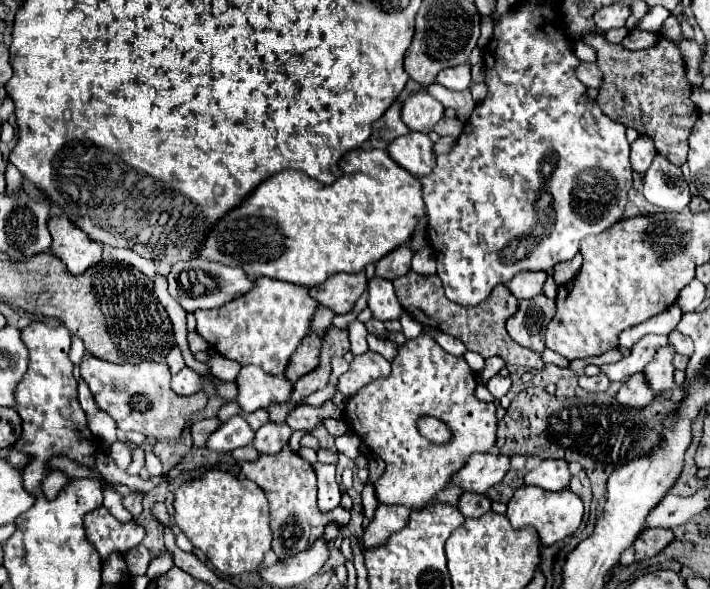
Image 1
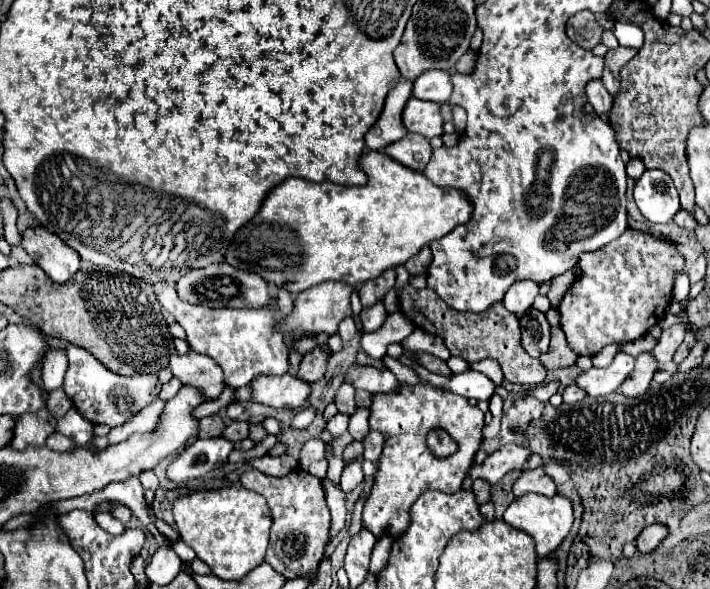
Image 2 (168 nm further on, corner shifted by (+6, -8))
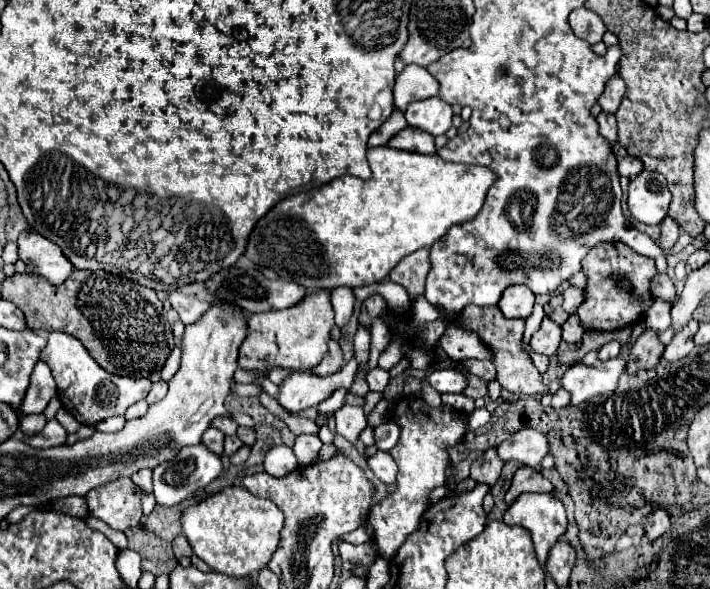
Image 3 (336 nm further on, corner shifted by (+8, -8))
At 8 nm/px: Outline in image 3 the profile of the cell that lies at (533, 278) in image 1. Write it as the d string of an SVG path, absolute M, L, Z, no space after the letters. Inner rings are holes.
M523 284L509 286L499 300L499 308L507 318L527 318L533 310L533 304L535 304L535 294L531 292L531 288Z

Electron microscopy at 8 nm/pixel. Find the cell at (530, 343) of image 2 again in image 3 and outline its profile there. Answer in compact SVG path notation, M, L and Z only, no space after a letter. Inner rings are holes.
M545 316L541 328L531 336L529 346L533 352L553 356L559 348L559 342L561 342L561 326L557 326L549 316Z

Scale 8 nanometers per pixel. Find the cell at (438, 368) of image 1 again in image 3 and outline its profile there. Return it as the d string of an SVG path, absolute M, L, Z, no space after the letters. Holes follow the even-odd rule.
M401 398L395 404L395 408L393 408L393 420L401 428L401 434L399 434L397 444L389 450L389 454L393 456L393 460L397 462L397 468L399 468L397 480L395 480L395 490L385 500L381 500L379 504L375 504L369 510L369 518L367 518L367 522L373 526L373 540L375 540L377 552L385 560L393 558L395 556L395 550L399 550L399 546L407 540L407 536L411 534L411 530L415 530L415 526L419 526L419 518L421 518L423 510L427 510L427 506L429 506L427 504L429 502L429 494L437 486L443 486L445 484L445 480L447 480L447 468L449 468L447 448L453 446L453 444L459 444L465 438L467 422L469 422L467 420L467 414L457 412L451 406L433 408L433 406L425 404L419 398Z

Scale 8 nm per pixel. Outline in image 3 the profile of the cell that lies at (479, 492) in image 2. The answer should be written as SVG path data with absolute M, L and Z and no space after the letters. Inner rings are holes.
M491 448L471 464L471 478L477 484L493 486L497 482L497 478L501 476L501 468L503 468L503 462L499 462L495 448Z

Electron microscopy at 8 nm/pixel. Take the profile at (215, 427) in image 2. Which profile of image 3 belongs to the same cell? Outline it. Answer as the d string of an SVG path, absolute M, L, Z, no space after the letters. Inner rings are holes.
M221 416L221 418L215 418L215 420L211 422L211 426L213 426L213 428L219 428L219 430L223 430L225 434L235 434L235 430L237 430L237 424L235 424L235 420L231 420L231 418L225 418L225 416Z

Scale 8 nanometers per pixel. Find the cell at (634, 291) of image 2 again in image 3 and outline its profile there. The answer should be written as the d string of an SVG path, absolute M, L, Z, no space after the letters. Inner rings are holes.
M603 242L589 250L581 266L587 276L587 286L577 316L585 332L615 332L633 326L651 308L651 280L657 276L653 258L635 254L635 250L623 242ZM621 280L625 280L625 284L621 284Z

